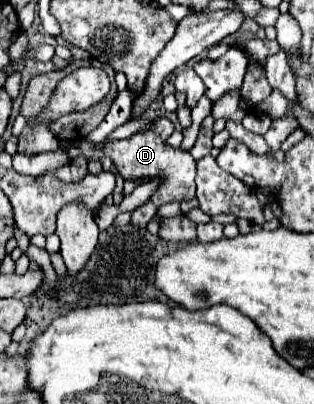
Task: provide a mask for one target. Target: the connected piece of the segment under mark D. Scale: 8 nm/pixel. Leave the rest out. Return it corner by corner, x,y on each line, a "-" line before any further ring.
158,117
154,120
152,128
146,132
138,132
134,134
132,138
121,139
118,142
110,142
106,148
96,148
95,143
88,141
80,141
79,149
83,156
87,160
99,160
103,156
108,156
116,168
118,168
118,174
126,180
134,180
134,178
140,178
140,176
158,176
158,174
164,174
166,176
166,182
164,186
160,186
156,190
156,194
146,202
142,204
140,208
136,208
132,212
132,224
144,228
158,212
158,208
162,204
168,204
168,202
180,202
180,200
192,200
194,198
194,178
196,178
196,160
190,156
190,152
182,152
180,148
170,148
164,144
164,140
168,138
175,130
174,124
165,117

